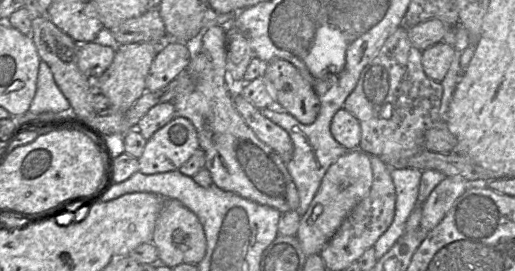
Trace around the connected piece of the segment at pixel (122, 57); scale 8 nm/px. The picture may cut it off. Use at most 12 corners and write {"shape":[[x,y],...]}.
{"shape":[[116,47],[97,79],[112,107],[126,112],[143,95],[158,47]]}

